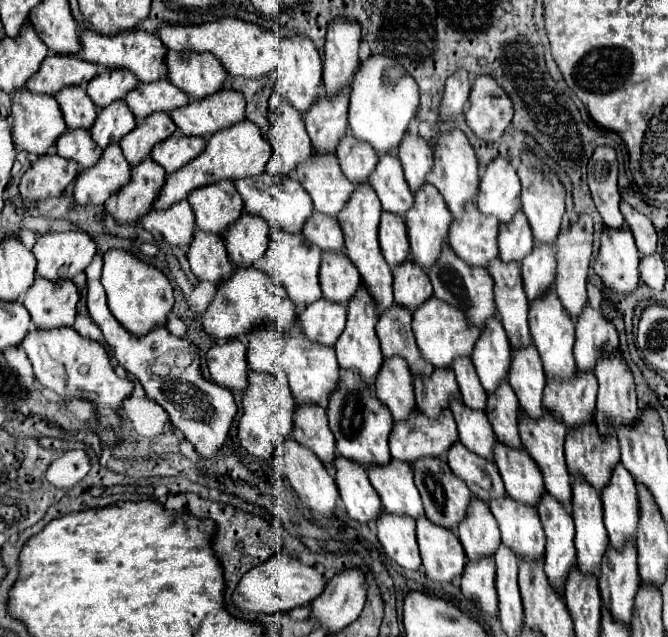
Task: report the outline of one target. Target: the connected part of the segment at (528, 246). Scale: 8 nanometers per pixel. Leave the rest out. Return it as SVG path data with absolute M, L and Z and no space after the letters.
M518 210L508 224L500 224L498 246L500 246L500 258L504 262L510 260L520 262L524 256L528 256L528 252L532 252L534 236L522 210Z

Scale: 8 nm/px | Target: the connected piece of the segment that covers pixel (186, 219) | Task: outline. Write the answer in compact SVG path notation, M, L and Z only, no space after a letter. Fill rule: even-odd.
M180 200L172 204L168 210L150 210L140 220L140 224L152 234L160 236L172 246L180 246L182 250L188 248L194 236L194 216L188 200Z

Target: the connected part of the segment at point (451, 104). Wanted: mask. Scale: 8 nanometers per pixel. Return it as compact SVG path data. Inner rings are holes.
M456 70L448 80L446 80L446 92L442 100L442 120L452 120L456 114L464 112L464 104L468 102L470 94L470 80L466 70Z

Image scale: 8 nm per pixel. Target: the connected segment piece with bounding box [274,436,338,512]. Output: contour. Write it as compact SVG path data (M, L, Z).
M286 436L276 446L276 450L274 450L274 468L288 478L290 486L300 496L304 506L308 506L310 510L318 510L318 512L334 512L336 500L338 500L338 486L336 486L334 478L324 468L322 460L314 452L310 452L308 448L300 446L292 436Z

